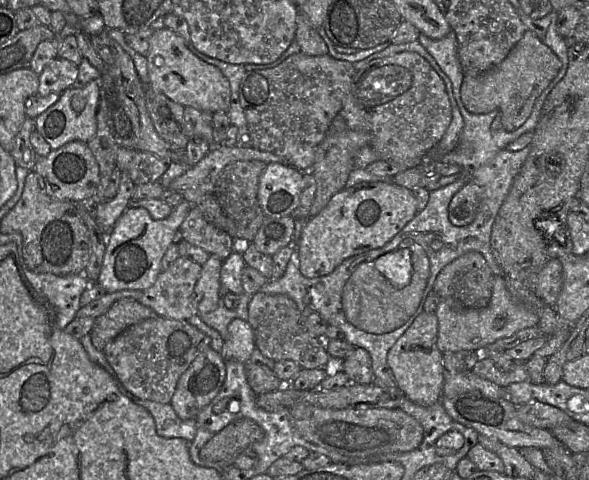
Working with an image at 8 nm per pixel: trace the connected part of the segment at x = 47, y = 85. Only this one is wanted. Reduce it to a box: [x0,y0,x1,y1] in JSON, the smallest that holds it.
[38,57,78,96]

